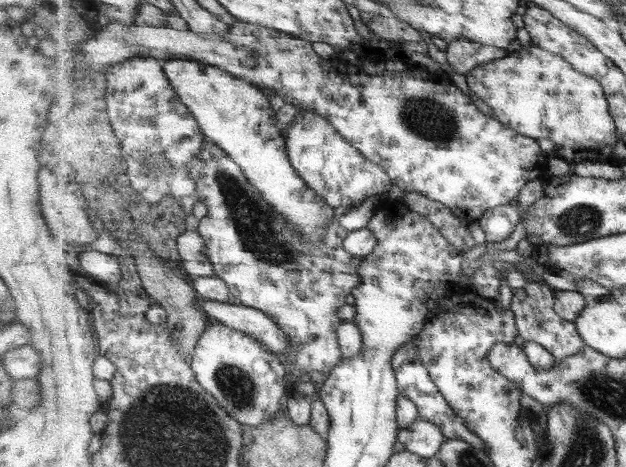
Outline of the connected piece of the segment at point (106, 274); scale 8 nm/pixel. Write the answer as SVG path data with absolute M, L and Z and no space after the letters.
M86 248L78 257L82 268L90 276L105 283L117 283L121 281L123 270L117 256Z

